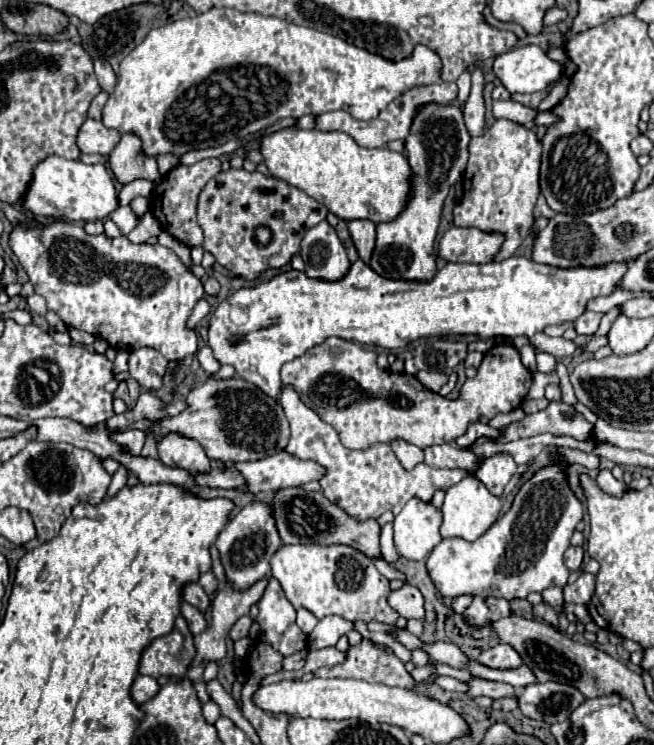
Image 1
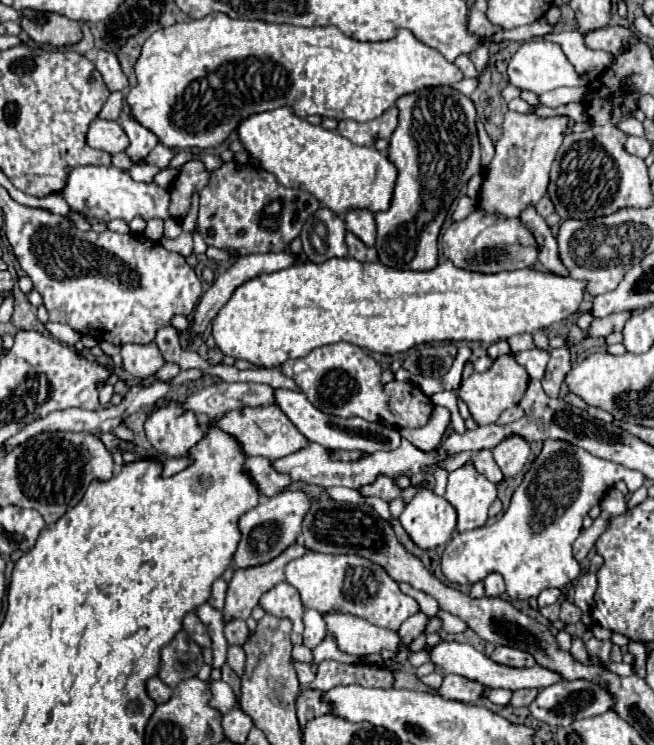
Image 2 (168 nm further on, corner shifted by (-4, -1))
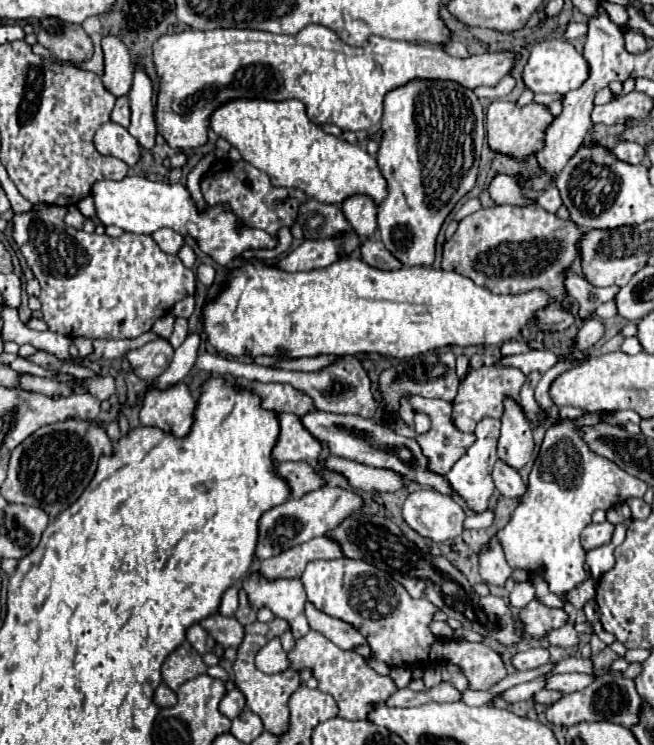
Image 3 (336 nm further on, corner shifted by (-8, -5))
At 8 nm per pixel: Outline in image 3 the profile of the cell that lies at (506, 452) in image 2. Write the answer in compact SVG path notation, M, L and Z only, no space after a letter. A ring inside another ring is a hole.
M506 399L502 415L502 433L498 441L498 457L512 469L522 469L530 461L532 451L532 423L526 419L518 403Z

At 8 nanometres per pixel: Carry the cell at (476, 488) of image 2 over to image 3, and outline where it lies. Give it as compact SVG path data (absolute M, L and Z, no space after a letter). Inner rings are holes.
M490 417L482 419L474 433L476 433L476 443L454 463L454 467L446 475L446 479L448 479L450 487L452 487L452 491L460 499L464 499L466 507L472 513L484 513L488 509L488 501L490 501L490 497L494 493L494 483L492 483L490 473L492 473L494 463L498 461L498 457L496 457L496 441L500 437L500 419L490 419Z

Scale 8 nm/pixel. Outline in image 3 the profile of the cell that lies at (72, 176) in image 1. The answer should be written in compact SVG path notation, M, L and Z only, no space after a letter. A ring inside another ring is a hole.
M124 177L120 181L104 179L104 181L96 181L90 193L94 197L96 217L104 225L116 225L124 231L146 233L146 235L154 233L160 227L170 227L184 237L192 235L198 241L200 249L220 265L228 265L246 249L274 247L278 241L276 237L260 229L248 229L248 227L236 229L236 217L228 207L218 205L218 207L208 207L206 213L198 213L190 197L190 191L180 183L168 185L162 181L148 181L144 177Z

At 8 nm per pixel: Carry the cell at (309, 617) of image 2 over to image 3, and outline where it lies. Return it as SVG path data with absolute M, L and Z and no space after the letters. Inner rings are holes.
M308 631L308 635L298 639L296 647L288 653L288 659L292 663L292 669L296 671L312 669L312 675L318 679L318 689L336 699L340 709L338 715L344 719L366 719L372 703L382 703L398 691L390 675L378 675L366 665L364 657L354 651L342 651L316 631Z

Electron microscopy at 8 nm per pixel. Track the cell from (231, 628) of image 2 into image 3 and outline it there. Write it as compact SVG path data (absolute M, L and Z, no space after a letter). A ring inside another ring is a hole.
M218 613L200 621L200 625L222 645L222 647L238 647L244 639L244 627L236 617L222 617Z

